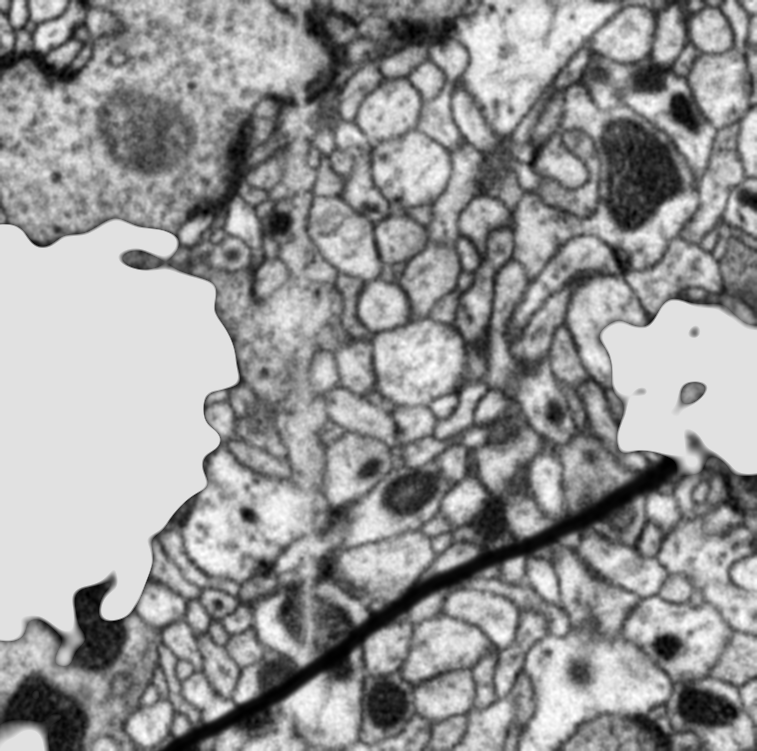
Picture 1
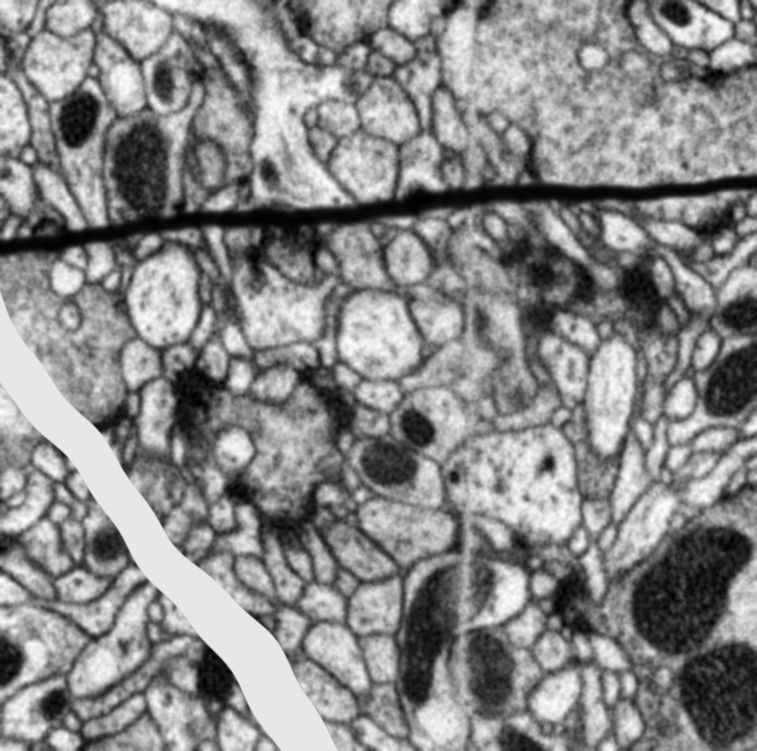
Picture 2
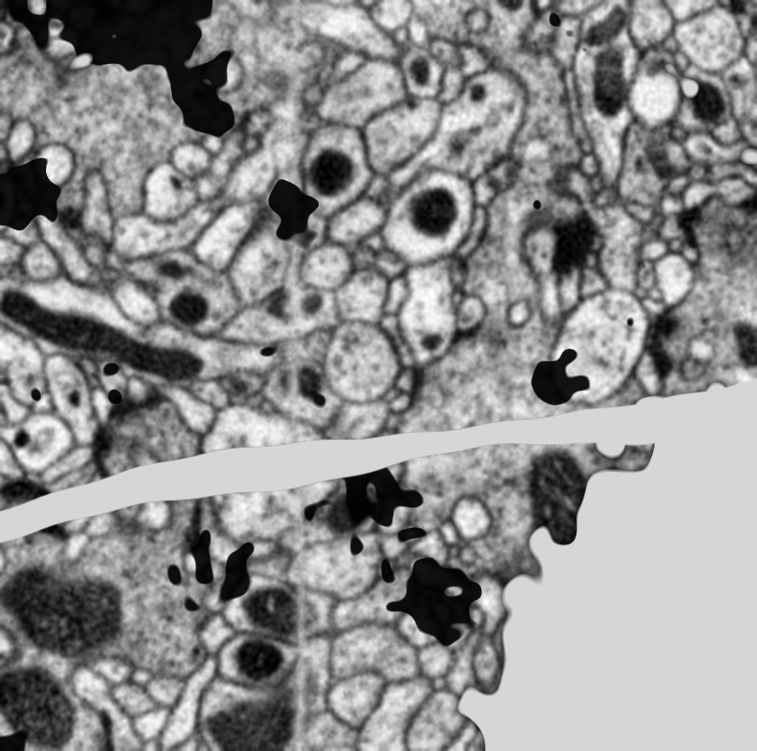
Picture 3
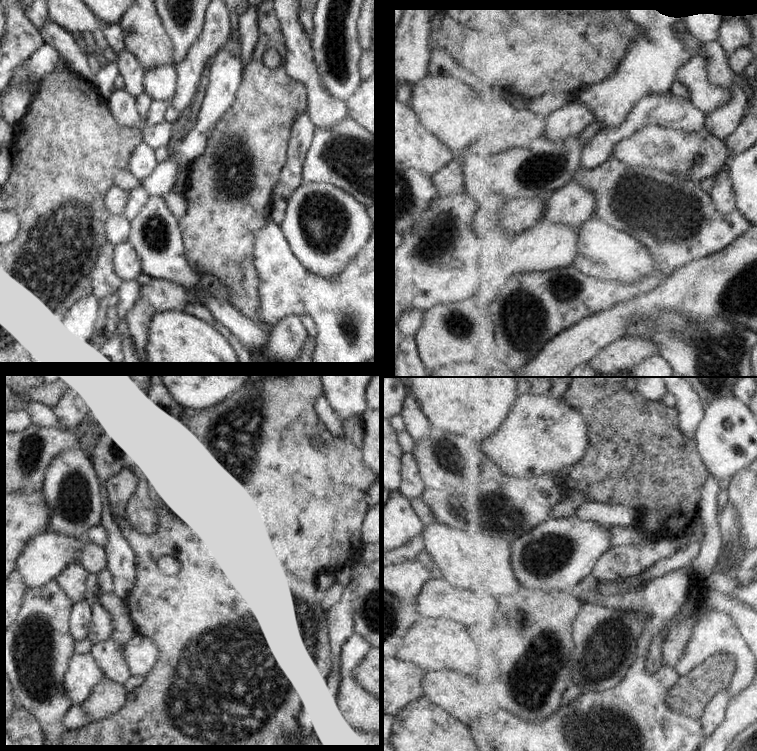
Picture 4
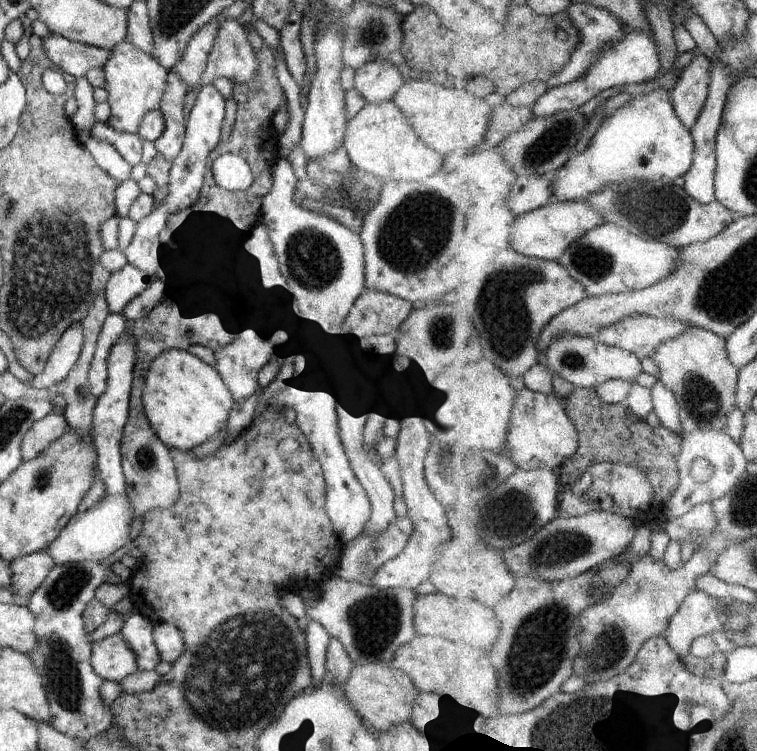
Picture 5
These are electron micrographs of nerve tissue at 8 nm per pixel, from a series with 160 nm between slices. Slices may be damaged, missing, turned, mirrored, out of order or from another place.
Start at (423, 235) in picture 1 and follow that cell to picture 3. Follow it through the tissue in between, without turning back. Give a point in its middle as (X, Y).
(367, 216)

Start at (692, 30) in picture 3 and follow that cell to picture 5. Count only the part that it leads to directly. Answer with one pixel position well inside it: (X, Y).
(61, 4)

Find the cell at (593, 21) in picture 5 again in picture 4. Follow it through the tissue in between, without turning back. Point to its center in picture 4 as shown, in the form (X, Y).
(652, 62)

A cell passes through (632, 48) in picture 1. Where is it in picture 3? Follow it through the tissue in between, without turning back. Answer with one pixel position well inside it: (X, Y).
(651, 23)

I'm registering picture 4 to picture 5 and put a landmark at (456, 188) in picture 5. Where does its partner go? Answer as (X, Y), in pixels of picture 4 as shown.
(481, 191)

